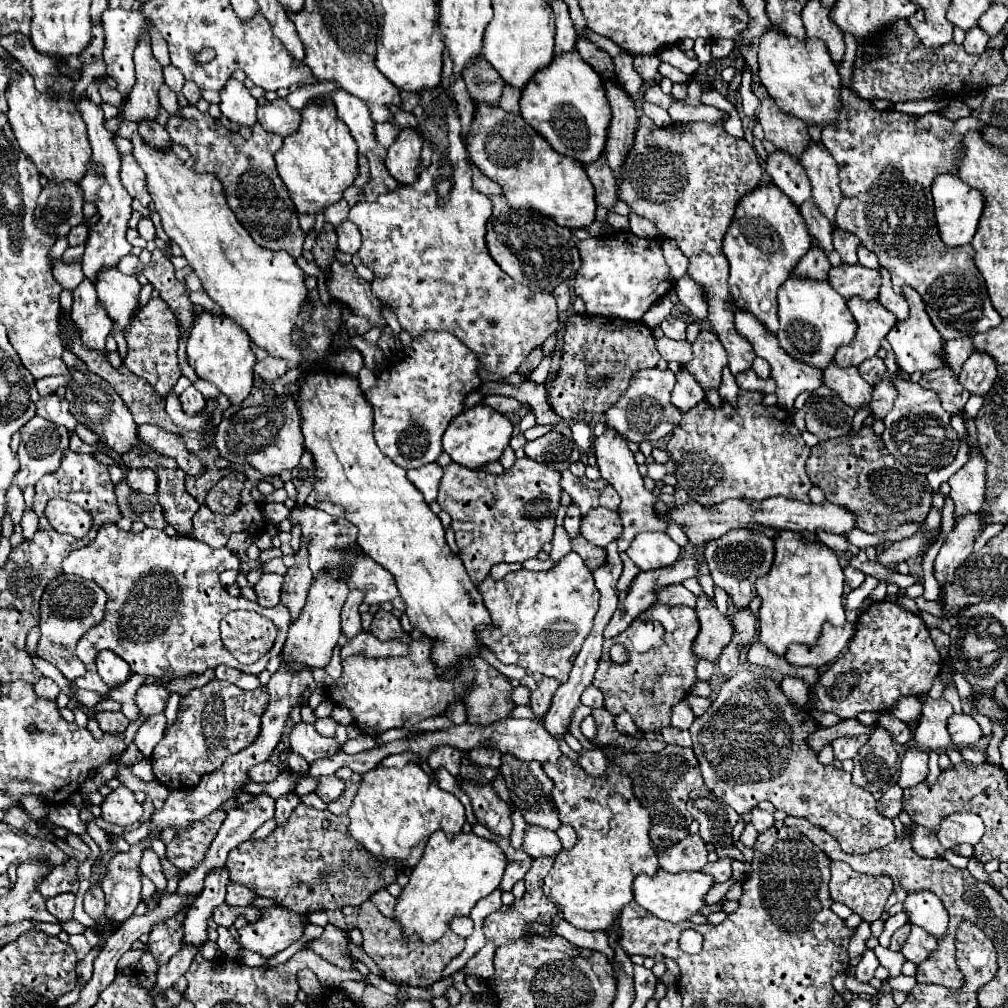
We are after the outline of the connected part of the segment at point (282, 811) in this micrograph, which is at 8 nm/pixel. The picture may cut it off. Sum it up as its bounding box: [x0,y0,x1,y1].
[276,794,300,824]

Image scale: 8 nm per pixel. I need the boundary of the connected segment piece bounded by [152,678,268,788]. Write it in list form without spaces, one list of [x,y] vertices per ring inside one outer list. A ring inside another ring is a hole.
[[[210,680],[206,686],[192,690],[180,702],[178,718],[156,744],[152,752],[154,776],[168,788],[192,784],[196,774],[190,762],[198,762],[198,778],[204,772],[214,772],[230,754],[236,754],[252,744],[260,732],[260,716],[266,710],[268,694],[264,688],[246,692],[226,680]],[[188,764],[188,768],[186,768]]]

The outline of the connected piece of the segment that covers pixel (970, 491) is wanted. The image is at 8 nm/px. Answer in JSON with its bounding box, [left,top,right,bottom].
[948,420,986,520]

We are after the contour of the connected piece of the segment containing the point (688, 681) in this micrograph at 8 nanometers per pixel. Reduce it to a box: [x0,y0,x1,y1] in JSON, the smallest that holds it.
[594,606,698,732]

